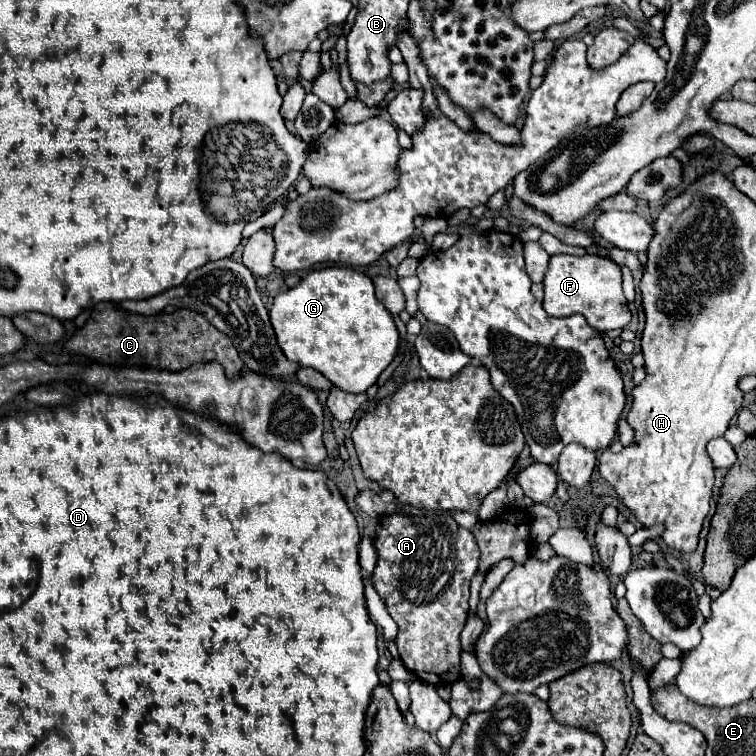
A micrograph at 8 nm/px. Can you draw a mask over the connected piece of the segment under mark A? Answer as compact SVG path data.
M448 511L426 517L386 515L378 521L374 547L378 553L378 563L372 573L372 585L384 599L390 617L398 623L396 645L404 667L430 685L456 683L460 679L460 633L468 619L470 579L476 573L480 561L480 549L472 539L472 533L462 529Z

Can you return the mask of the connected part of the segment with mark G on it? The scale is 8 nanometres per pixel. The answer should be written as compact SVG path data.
M326 267L312 271L300 283L276 295L270 323L284 355L300 367L320 371L334 387L364 393L392 363L400 333L392 315L374 295L374 283L352 267Z

